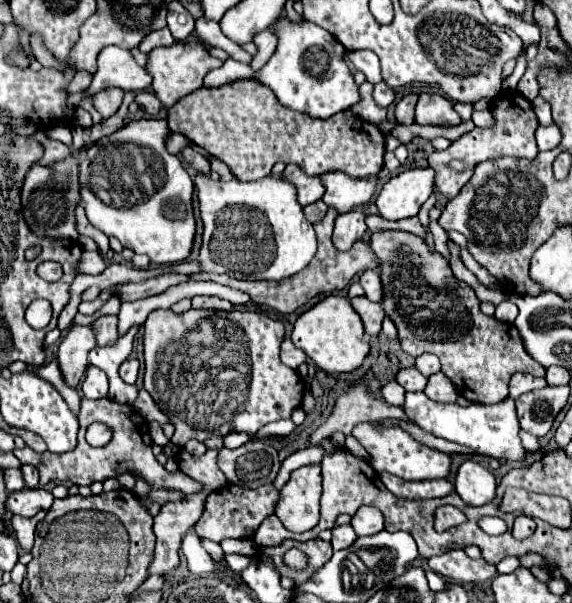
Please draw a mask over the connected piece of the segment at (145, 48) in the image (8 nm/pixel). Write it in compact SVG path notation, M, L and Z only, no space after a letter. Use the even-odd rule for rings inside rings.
M163 27L163 29L159 29L159 31L151 31L141 43L139 43L139 51L141 53L149 53L151 49L155 49L155 47L167 47L167 45L173 45L175 43L175 39L173 39L173 35L169 33L169 29L167 27Z

